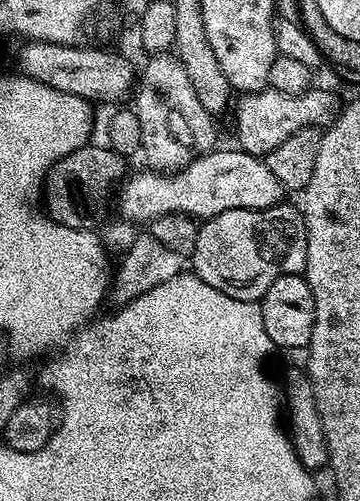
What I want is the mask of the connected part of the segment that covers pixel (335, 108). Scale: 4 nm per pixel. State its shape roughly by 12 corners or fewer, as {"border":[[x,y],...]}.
{"border":[[311,87],[240,94],[236,148],[263,159],[295,131],[332,125],[343,101]]}

